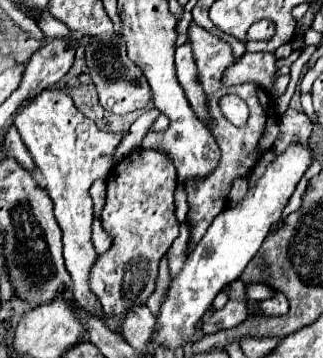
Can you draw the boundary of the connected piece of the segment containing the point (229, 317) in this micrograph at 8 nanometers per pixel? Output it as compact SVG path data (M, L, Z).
M227 301L227 305L221 311L213 311L211 315L205 315L201 319L201 331L203 335L213 335L221 329L237 327L247 317L247 303L245 301Z

